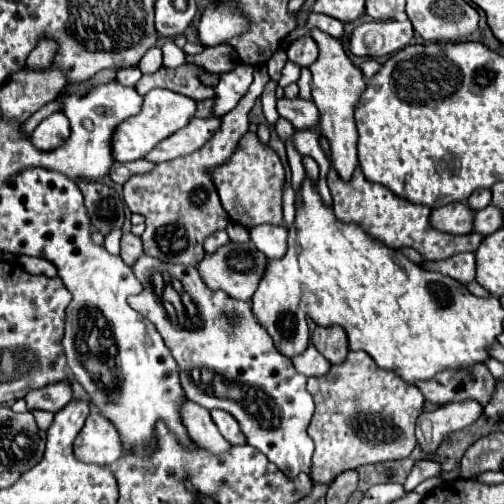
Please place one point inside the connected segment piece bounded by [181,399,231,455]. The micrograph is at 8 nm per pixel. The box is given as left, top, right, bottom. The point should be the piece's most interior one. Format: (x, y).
(197, 420)

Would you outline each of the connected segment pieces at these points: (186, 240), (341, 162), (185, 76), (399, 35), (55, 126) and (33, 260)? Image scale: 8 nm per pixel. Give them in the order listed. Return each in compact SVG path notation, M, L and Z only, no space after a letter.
M255 67L255 79L249 87L249 91L243 95L243 99L237 103L233 111L221 117L221 131L205 143L205 147L197 149L191 155L177 157L173 161L165 161L155 165L149 173L139 173L129 177L129 181L123 185L123 199L131 213L141 213L145 217L145 233L141 235L143 239L143 251L151 257L157 257L165 263L179 263L179 265L191 265L195 267L205 249L203 249L203 239L219 229L227 227L229 217L225 215L225 209L221 207L217 189L211 181L211 171L217 165L223 165L233 151L237 149L239 139L247 133L249 125L249 111L263 93L263 87L267 85L269 75L267 67Z
M317 29L311 31L311 37L319 45L319 57L309 67L313 73L313 81L311 81L313 103L321 111L319 129L321 129L321 135L329 141L331 165L335 167L335 171L343 181L349 181L357 167L357 129L353 119L353 107L359 95L365 91L365 79L363 79L363 73L351 63L351 59L343 51L339 39L329 37Z
M181 65L181 67L175 67L175 69L167 69L167 67L161 67L159 71L151 73L151 75L143 75L139 81L137 81L137 87L135 91L139 95L145 95L149 93L151 89L155 87L161 87L161 89L169 89L169 91L175 91L175 93L181 93L181 95L187 95L195 101L203 101L203 99L211 99L213 97L213 89L211 87L203 87L199 83L199 73L203 73L201 67L197 65Z
M409 21L361 23L349 37L349 53L357 57L383 57L409 45L413 27Z
M53 113L43 119L31 133L31 141L41 151L51 151L59 147L69 137L69 121L63 113Z
M21 255L19 261L21 261L23 269L29 271L29 273L39 273L39 275L47 275L47 277L57 277L57 269L53 267L53 263L49 263L49 261L43 259L43 257L27 257L27 255Z

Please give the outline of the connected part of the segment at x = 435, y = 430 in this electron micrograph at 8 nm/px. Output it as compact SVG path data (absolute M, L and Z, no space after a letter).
M467 399L465 403L445 403L431 413L423 413L417 421L417 441L425 455L435 453L447 433L459 431L475 423L483 413L477 401Z

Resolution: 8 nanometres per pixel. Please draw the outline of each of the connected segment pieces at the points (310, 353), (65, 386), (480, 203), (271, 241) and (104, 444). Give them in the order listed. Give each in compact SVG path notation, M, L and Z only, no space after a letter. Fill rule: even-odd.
M309 345L303 355L293 357L291 361L293 361L293 365L297 365L297 371L307 377L321 377L331 367L331 363L313 345Z
M55 383L37 391L27 393L25 401L29 411L51 411L57 413L73 399L73 391L69 383Z
M477 189L471 197L469 197L469 207L473 209L473 211L479 211L479 209L483 209L483 207L487 207L489 203L491 203L491 189Z
M261 225L249 229L253 245L267 255L267 259L281 259L287 251L287 231L285 227L273 227L273 225Z
M91 411L75 439L75 457L83 463L111 465L123 455L123 443L115 425L99 411Z

